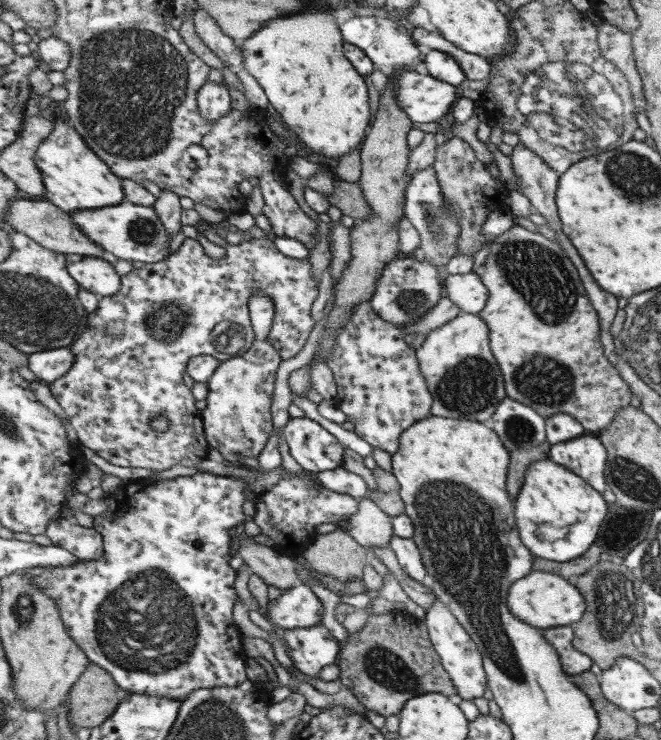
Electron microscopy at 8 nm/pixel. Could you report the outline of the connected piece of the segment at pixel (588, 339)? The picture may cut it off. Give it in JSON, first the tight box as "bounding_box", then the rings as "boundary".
{"bounding_box":[479,224,633,434],"boundary":[[[513,224],[491,242],[479,275],[490,290],[486,308],[480,315],[491,326],[491,348],[499,366],[503,366],[507,394],[546,420],[560,413],[573,416],[588,433],[597,434],[613,425],[618,414],[630,406],[633,393],[606,355],[599,334],[602,327],[599,316],[567,252],[543,234]]]}

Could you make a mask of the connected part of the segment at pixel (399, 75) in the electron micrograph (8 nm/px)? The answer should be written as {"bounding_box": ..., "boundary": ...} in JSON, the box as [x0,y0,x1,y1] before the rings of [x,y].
{"bounding_box":[393,72,460,122],"boundary":[[[393,72],[399,105],[413,122],[436,122],[445,118],[460,98],[458,85],[419,72]]]}

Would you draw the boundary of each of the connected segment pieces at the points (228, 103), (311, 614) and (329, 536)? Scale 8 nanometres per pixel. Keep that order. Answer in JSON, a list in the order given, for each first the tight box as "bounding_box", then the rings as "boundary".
[{"bounding_box":[198,81,233,120],"boundary":[[[208,81],[198,92],[199,108],[206,120],[219,120],[231,111],[233,100],[229,87],[225,84]]]},{"bounding_box":[267,583,323,629],"boundary":[[[298,583],[283,591],[276,600],[270,600],[267,616],[283,629],[311,628],[323,622],[323,602],[308,585]]]},{"bounding_box":[303,529,370,582],"boundary":[[[335,529],[317,536],[303,556],[318,573],[349,582],[363,580],[365,564],[370,561],[368,552],[353,535]]]}]

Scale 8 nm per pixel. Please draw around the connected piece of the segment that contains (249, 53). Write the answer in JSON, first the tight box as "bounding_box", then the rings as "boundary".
{"bounding_box":[239,10,371,160],"boundary":[[[311,10],[307,14],[277,18],[275,22],[269,22],[267,28],[240,42],[239,46],[245,55],[244,69],[257,80],[283,121],[311,150],[333,160],[364,144],[367,128],[371,126],[369,88],[365,78],[347,58],[346,39],[331,12]]]}

